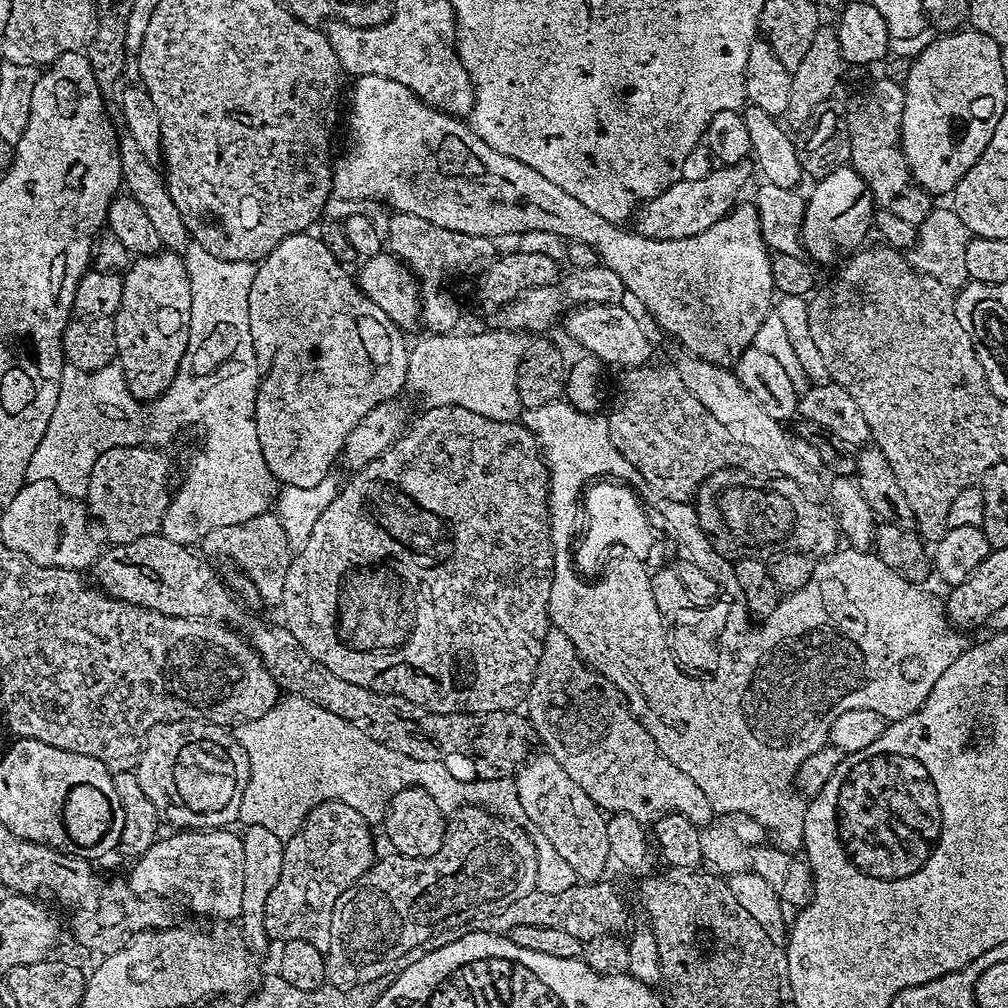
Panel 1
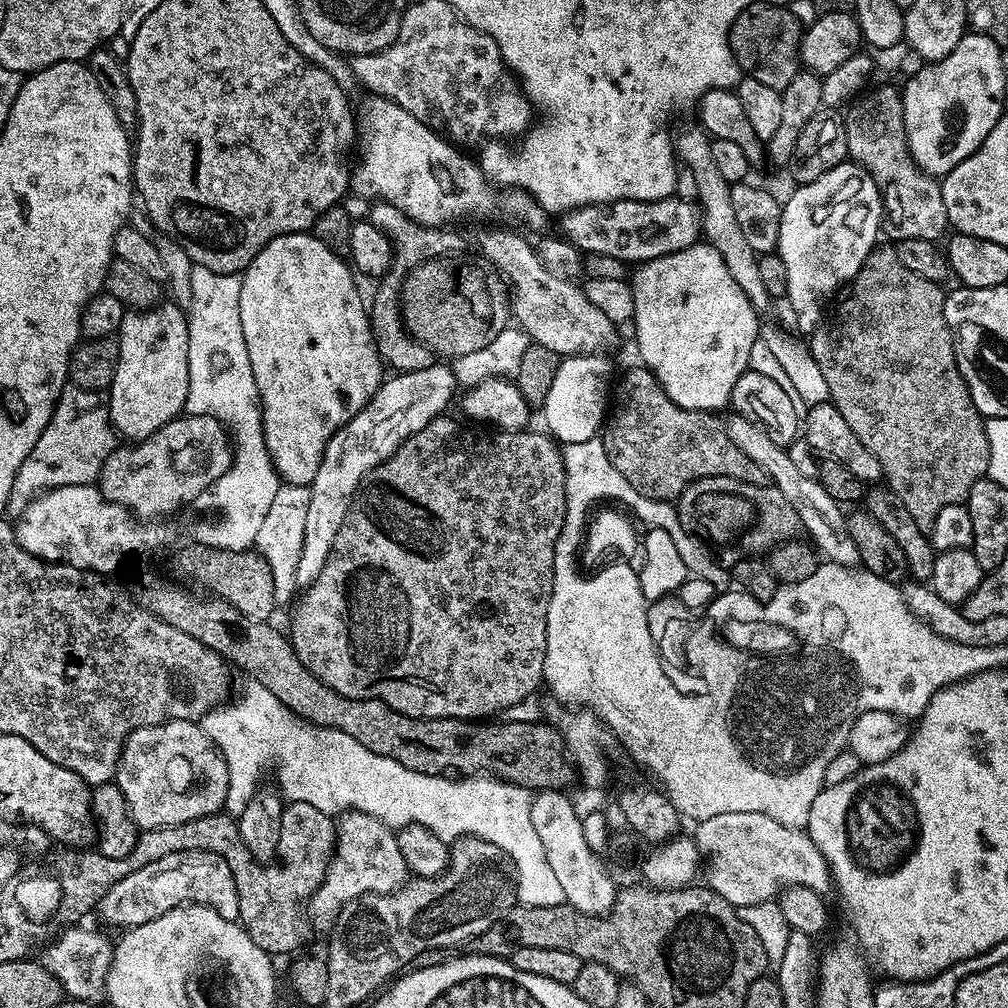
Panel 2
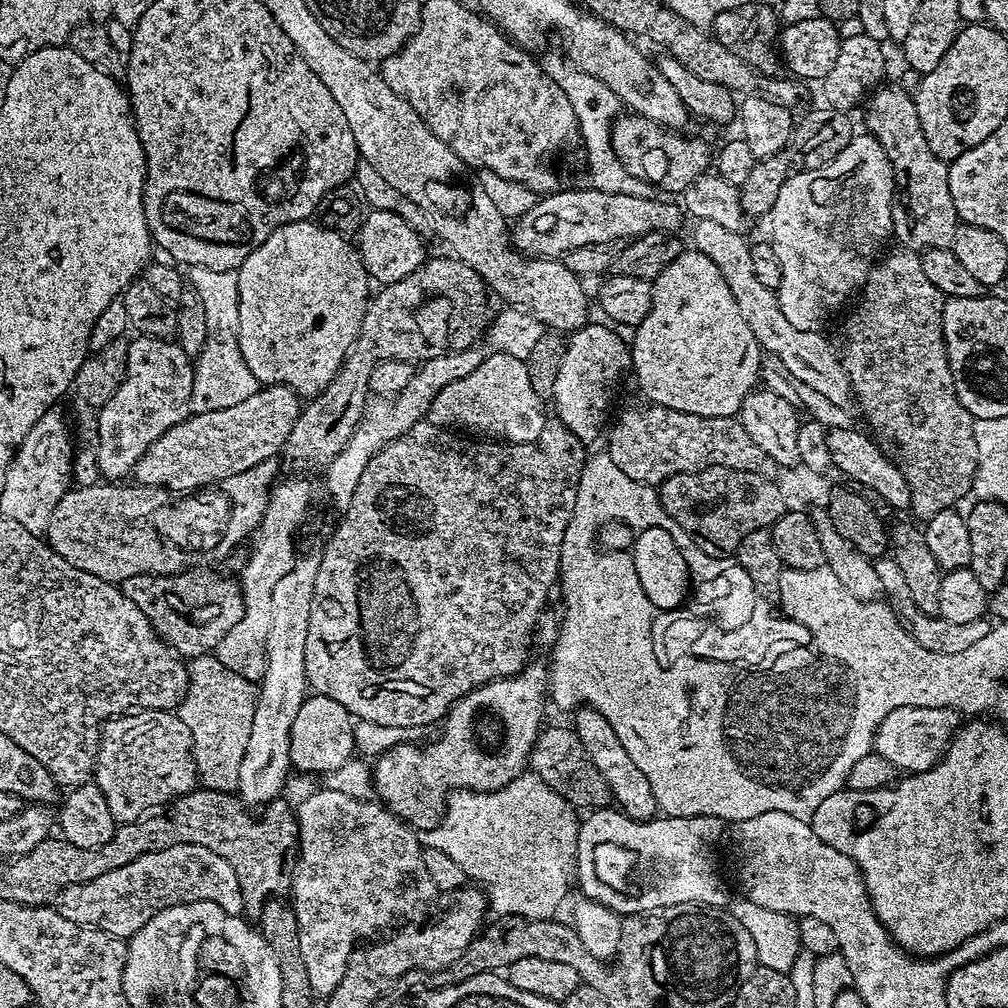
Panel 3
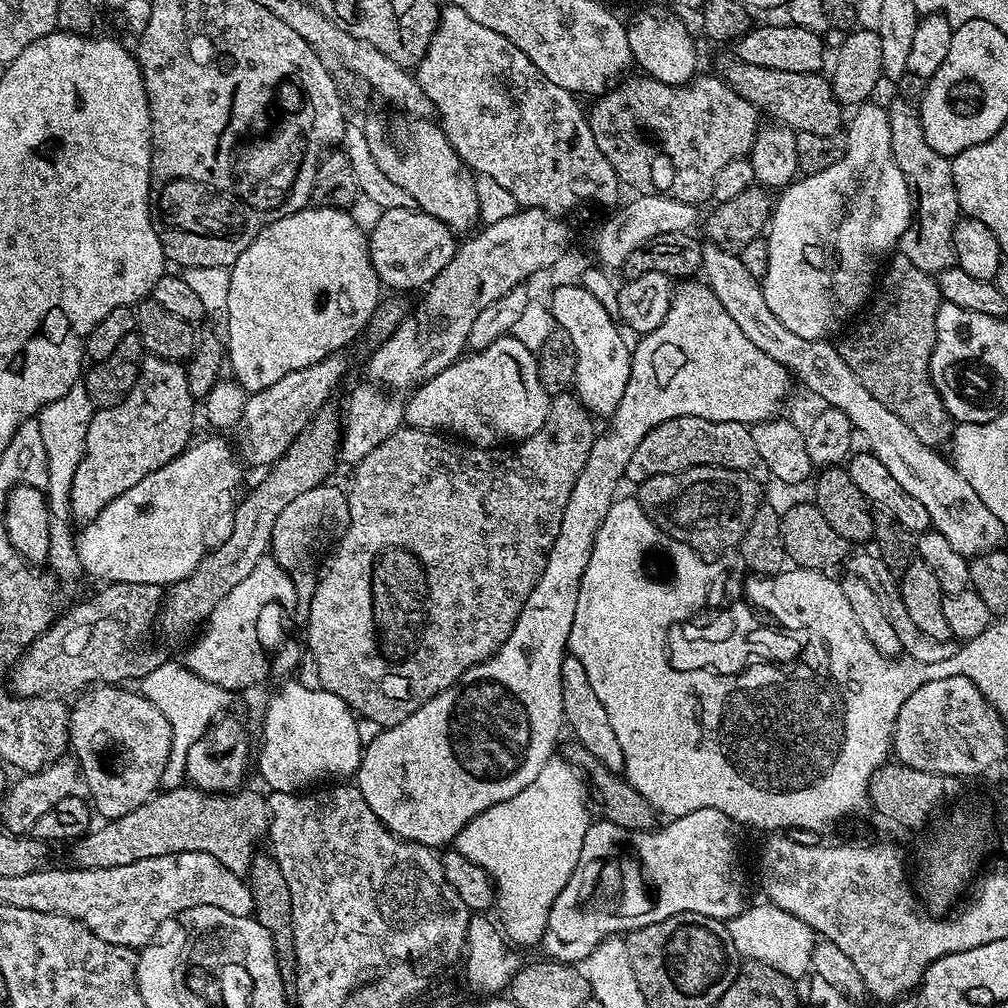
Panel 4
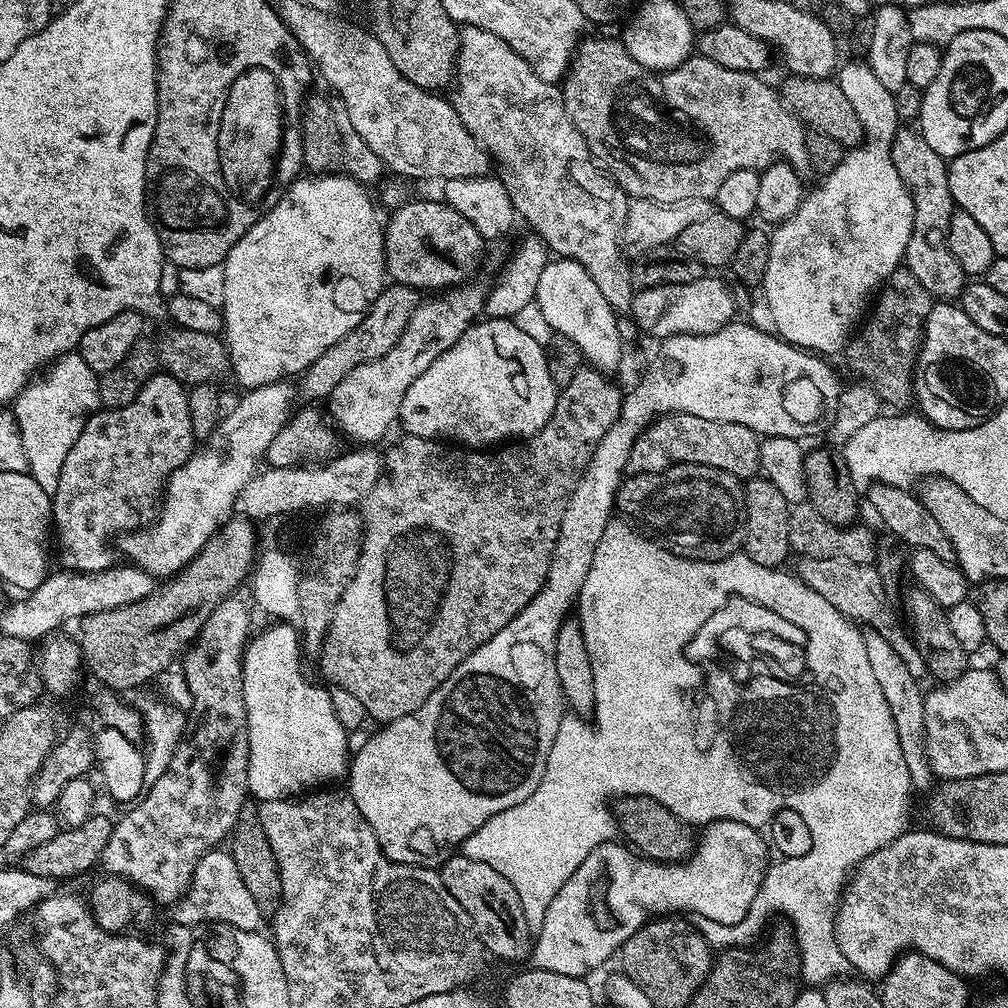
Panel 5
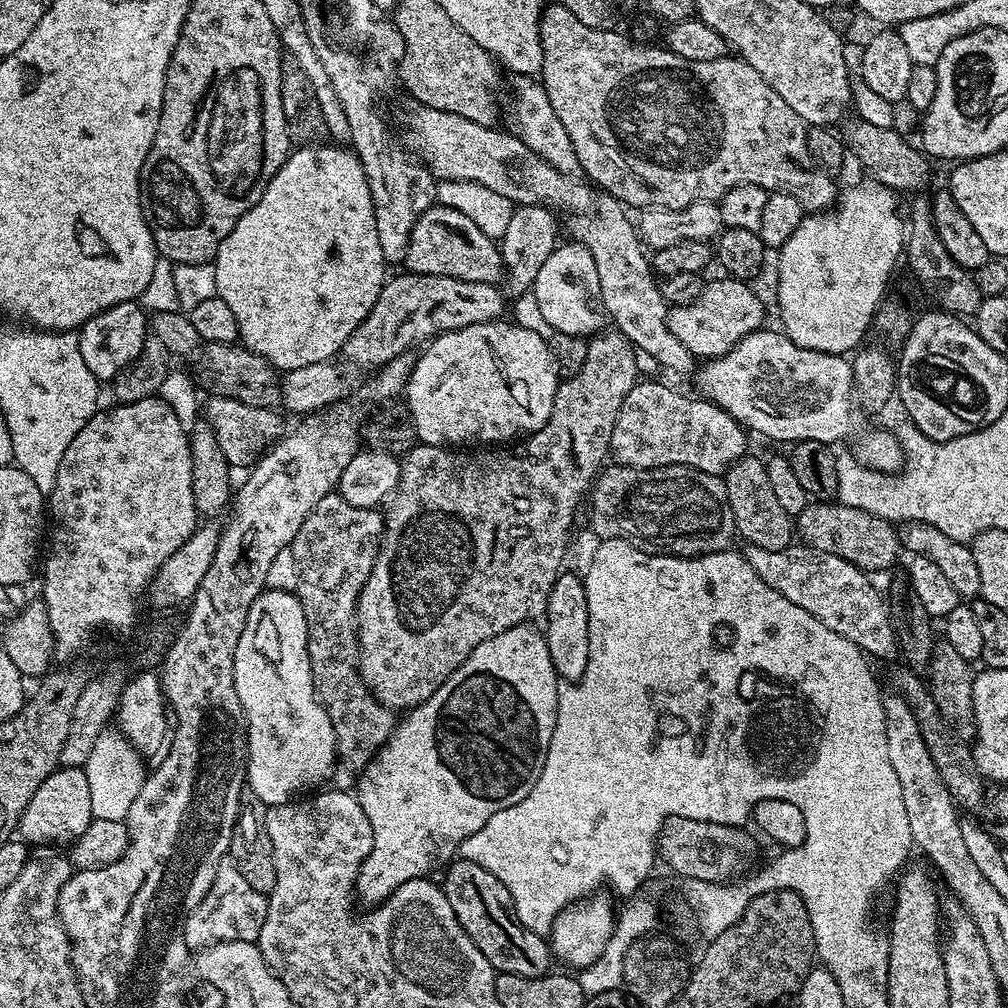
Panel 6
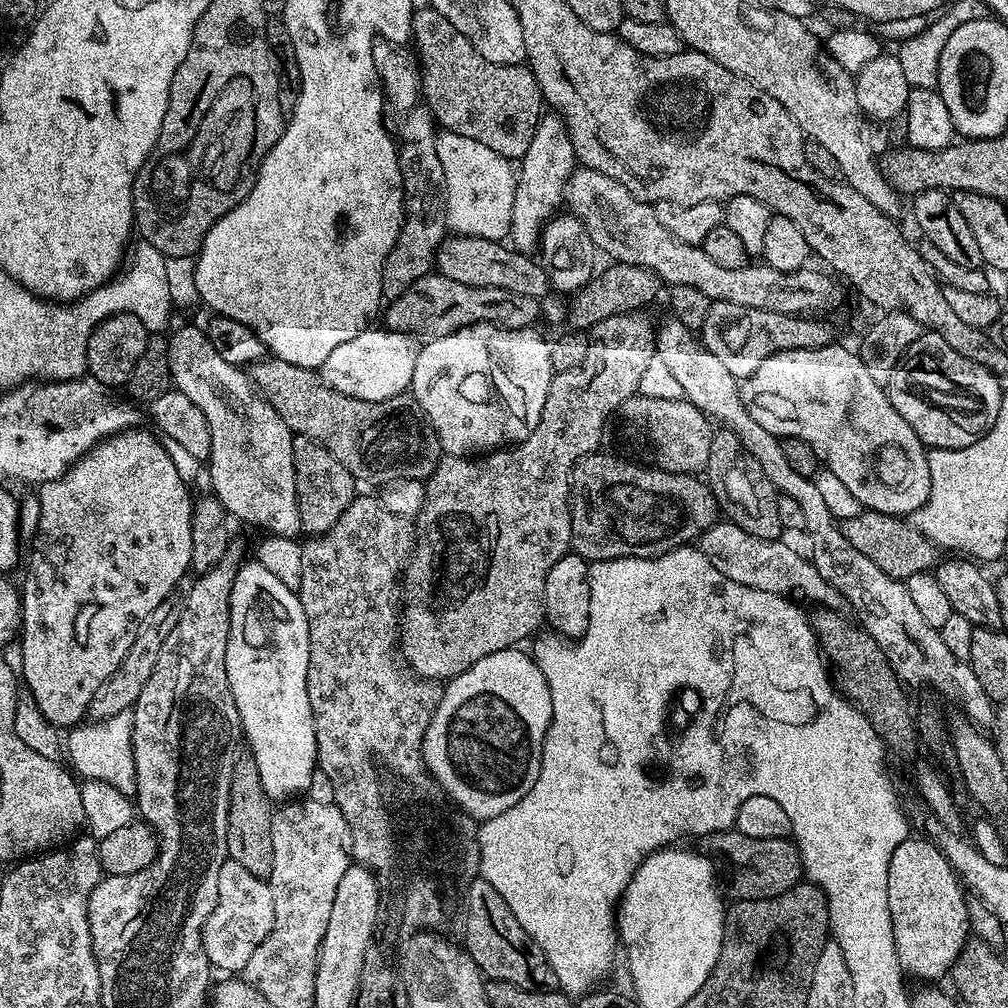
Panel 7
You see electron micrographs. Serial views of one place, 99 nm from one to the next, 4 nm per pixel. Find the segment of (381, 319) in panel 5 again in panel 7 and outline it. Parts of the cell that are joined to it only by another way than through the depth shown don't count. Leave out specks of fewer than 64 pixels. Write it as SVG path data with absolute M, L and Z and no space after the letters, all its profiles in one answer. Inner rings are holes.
M429 274L424 277L418 278L415 282L413 282L412 287L410 287L401 297L397 298L394 301L391 301L383 309L382 317L384 316L383 323L387 325L391 331L394 332L411 332L413 334L421 334L420 332L425 332L425 337L428 338L435 338L437 336L445 336L446 334L450 334L451 332L457 332L458 330L462 330L463 328L469 328L470 326L474 326L475 324L498 324L502 328L527 328L531 329L533 327L532 324L535 322L536 319L540 320L542 316L542 304L539 299L534 297L526 297L522 294L516 294L511 290L506 289L498 289L498 288L491 288L488 286L468 286L462 285L460 282L451 281L450 278L441 276L439 274Z

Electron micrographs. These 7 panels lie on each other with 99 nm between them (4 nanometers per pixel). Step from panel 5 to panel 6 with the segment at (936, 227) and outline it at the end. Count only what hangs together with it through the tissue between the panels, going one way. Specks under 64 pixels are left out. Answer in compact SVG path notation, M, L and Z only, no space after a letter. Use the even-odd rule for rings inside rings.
M917 195L912 204L912 220L906 224L906 264L912 267L921 286L937 300L939 307L945 312L951 312L961 318L975 317L982 299L978 290L975 275L969 269L958 266L946 246L942 246L942 238L938 238L938 230L934 230L934 218L929 197Z

